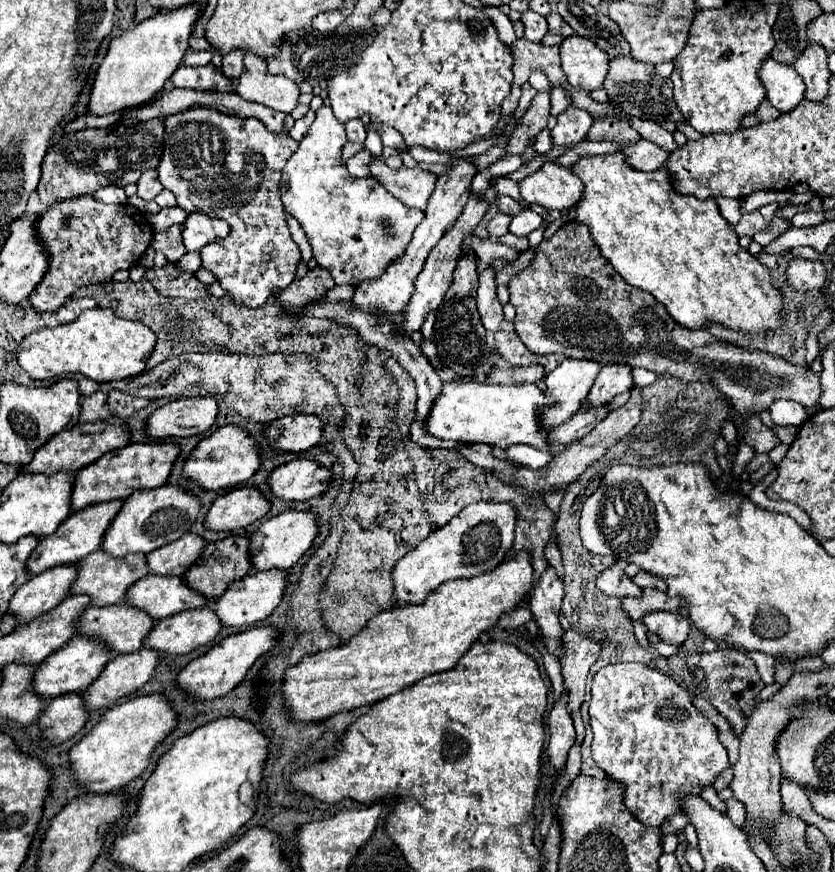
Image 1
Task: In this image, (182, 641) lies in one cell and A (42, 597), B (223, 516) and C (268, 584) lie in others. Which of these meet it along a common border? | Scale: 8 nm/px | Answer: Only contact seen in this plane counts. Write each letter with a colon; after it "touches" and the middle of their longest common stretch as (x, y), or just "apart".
A: apart
B: apart
C: touches (216, 616)

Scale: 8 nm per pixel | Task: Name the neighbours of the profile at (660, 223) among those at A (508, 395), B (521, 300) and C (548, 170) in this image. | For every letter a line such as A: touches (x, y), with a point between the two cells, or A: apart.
A: apart
B: touches (633, 285)
C: touches (581, 183)

